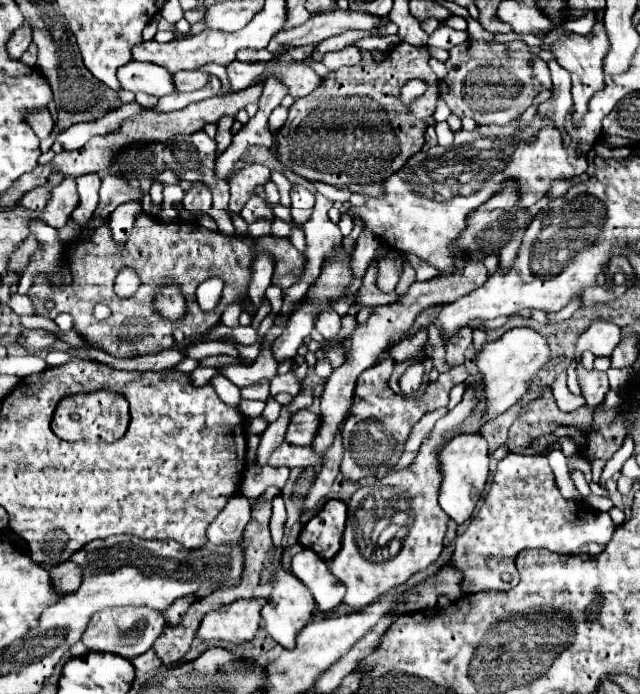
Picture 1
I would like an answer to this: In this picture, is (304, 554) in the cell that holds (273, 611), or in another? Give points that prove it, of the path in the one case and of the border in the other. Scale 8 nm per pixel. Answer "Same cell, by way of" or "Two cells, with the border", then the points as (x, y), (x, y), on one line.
Two cells, with the border (290, 571), (293, 572), (293, 575), (305, 587), (309, 588), (311, 595), (313, 595), (316, 601), (317, 613)

